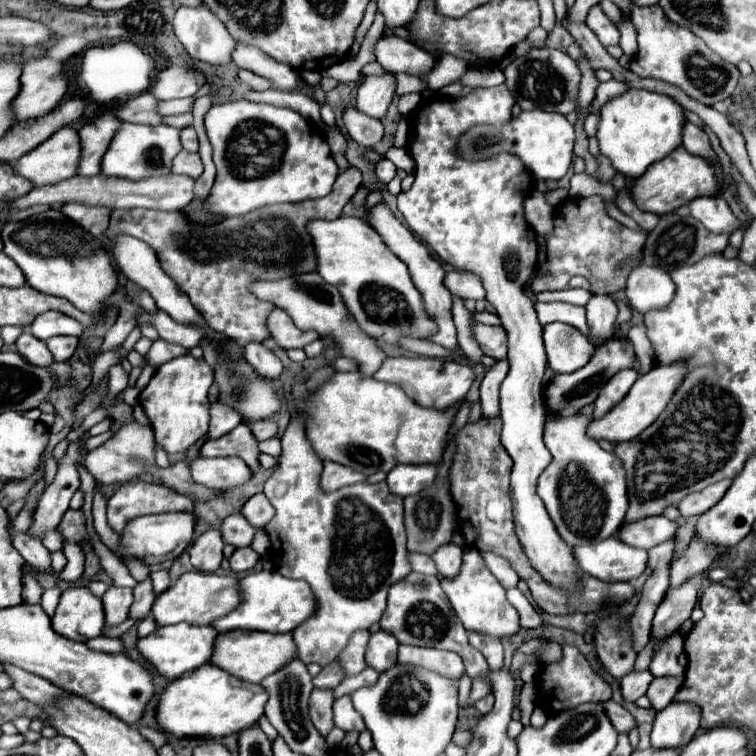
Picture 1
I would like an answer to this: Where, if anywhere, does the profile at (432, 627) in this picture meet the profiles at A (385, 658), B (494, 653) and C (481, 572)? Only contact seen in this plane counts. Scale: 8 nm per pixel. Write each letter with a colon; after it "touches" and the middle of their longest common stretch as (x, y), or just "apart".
A: touches (392, 634)
B: touches (478, 650)
C: touches (451, 606)

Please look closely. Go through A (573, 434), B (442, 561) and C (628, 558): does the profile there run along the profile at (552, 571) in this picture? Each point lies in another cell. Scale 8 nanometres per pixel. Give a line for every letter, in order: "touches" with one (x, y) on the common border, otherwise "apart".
A: touches (536, 484)
B: apart
C: touches (574, 560)

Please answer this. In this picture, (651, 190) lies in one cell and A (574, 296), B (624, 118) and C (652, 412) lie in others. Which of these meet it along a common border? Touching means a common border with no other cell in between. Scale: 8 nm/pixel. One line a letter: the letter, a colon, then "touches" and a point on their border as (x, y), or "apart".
A: apart
B: touches (655, 162)
C: apart

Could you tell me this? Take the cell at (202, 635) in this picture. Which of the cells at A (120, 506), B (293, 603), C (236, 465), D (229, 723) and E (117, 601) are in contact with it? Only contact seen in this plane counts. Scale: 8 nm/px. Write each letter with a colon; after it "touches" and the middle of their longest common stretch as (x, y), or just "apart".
A: apart
B: touches (216, 627)
C: apart
D: touches (199, 666)
E: apart

